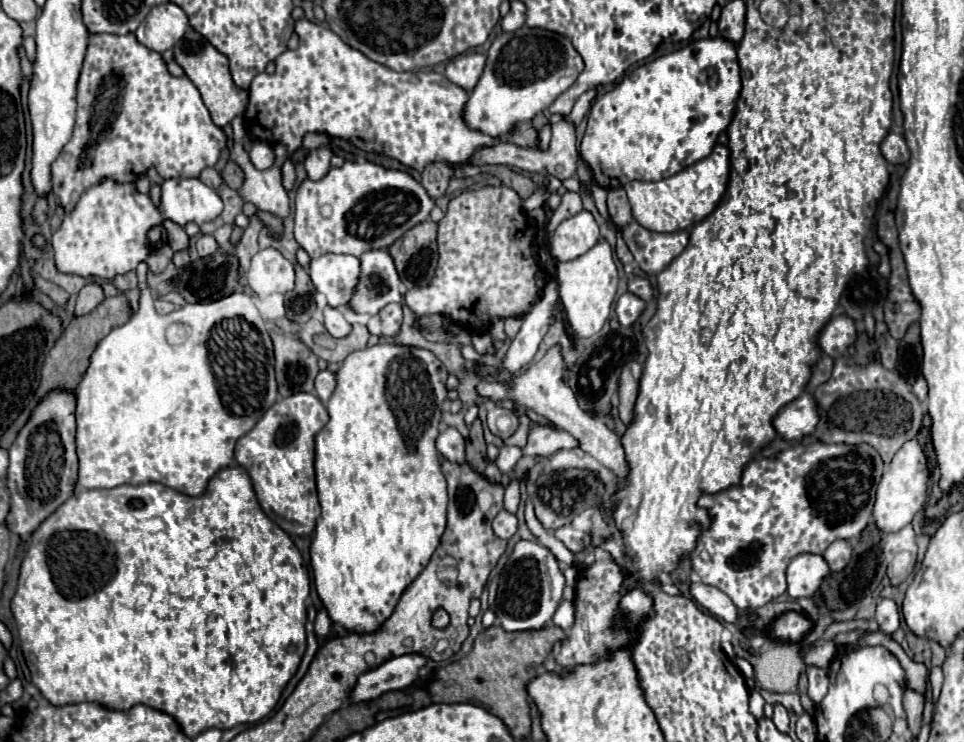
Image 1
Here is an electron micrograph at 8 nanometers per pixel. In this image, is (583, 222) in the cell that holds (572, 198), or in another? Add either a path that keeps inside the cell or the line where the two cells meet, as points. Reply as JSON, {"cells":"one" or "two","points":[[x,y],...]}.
{"cells":"two","points":[[548,237],[554,234],[554,231],[562,221],[578,215],[583,210]]}

